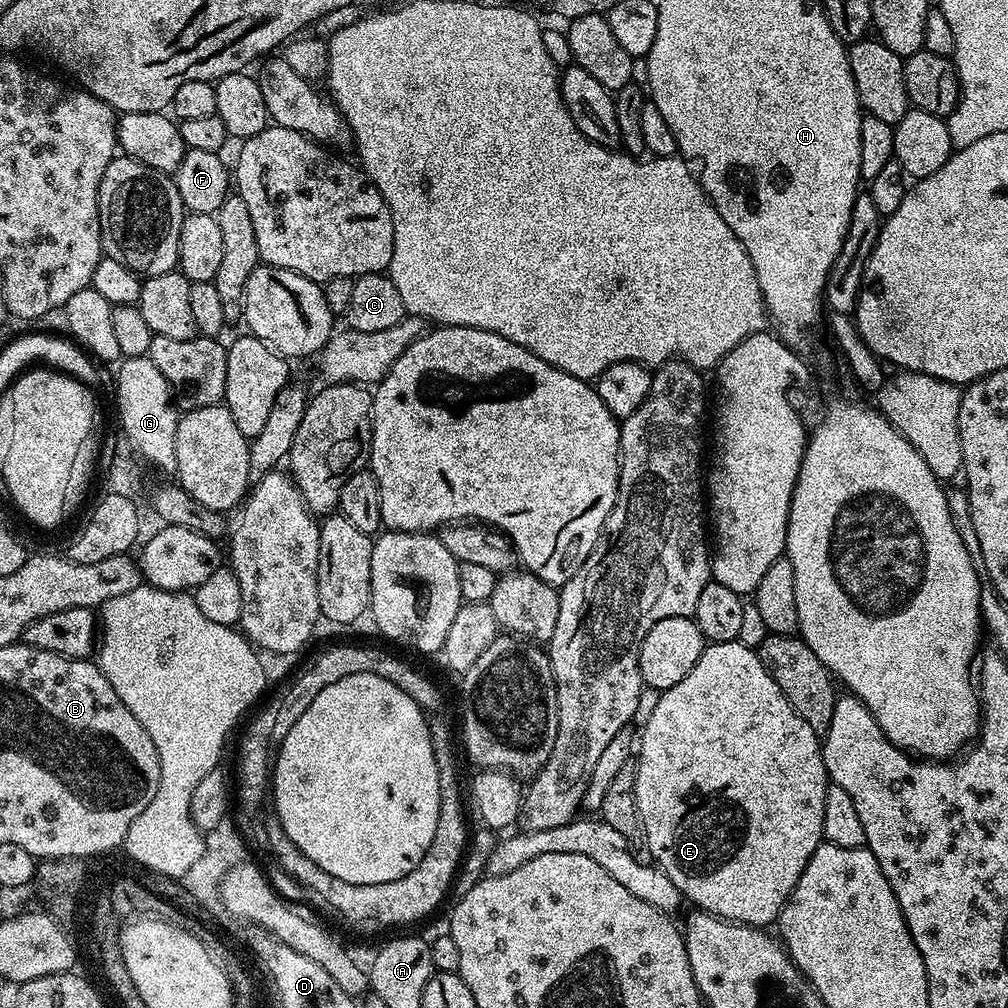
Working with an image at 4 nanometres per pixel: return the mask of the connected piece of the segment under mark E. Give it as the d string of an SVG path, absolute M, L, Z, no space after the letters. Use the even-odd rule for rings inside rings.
M739 640L709 643L704 653L694 662L694 670L678 682L678 686L663 689L657 698L653 714L642 726L638 736L638 755L634 760L636 766L636 805L640 815L643 843L648 843L647 855L678 886L681 897L685 901L693 900L695 907L701 912L709 912L720 916L723 920L735 920L737 924L768 926L775 921L784 909L784 903L794 890L802 870L806 870L806 862L814 854L814 850L824 840L824 803L829 786L828 771L824 769L824 753L821 737L790 706L786 694L774 682L774 678L766 670L759 658L757 649L747 648Z

